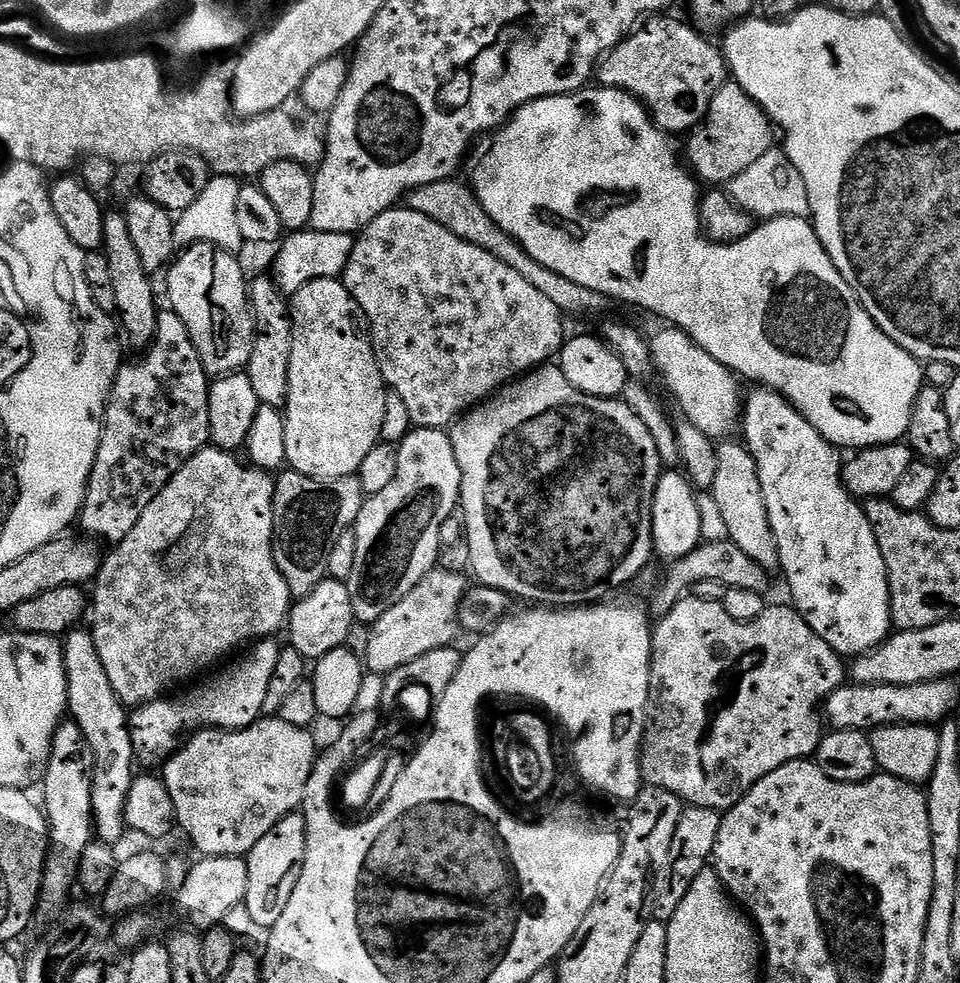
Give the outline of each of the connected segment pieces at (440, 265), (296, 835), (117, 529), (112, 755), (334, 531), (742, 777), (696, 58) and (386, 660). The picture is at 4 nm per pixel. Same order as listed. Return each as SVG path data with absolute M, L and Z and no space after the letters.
M397 206L389 208L388 211L378 214L370 223L355 237L352 253L344 267L342 283L348 287L348 292L356 300L357 306L360 307L363 319L370 329L370 339L372 348L376 351L376 358L380 361L380 373L384 375L385 385L398 397L402 402L406 402L406 410L410 410L410 418L416 428L438 428L447 429L456 423L465 412L476 407L477 404L489 399L493 394L500 391L501 388L512 383L513 380L549 363L548 360L557 355L560 349L564 347L566 333L564 333L565 317L518 270L510 270L506 262L494 258L486 250L450 234L441 224L438 224L426 218L420 212L413 210L411 207Z
M300 810L282 818L282 822L278 822L270 834L258 841L258 846L248 851L248 881L243 906L250 918L254 918L257 929L271 930L278 918L282 918L282 910L286 910L286 902L290 902L290 894L294 894L294 886L302 874L305 858L306 822Z
M160 312L152 347L141 356L144 357L137 364L125 363L112 384L112 393L108 395L108 406L104 410L104 429L98 454L92 467L92 476L88 479L84 506L78 517L78 524L89 532L89 537L105 536L111 542L128 537L130 530L138 526L138 518L142 518L146 506L150 506L150 502L154 502L157 494L167 486L168 479L190 457L209 447L212 439L208 401L210 377L182 318L178 318L176 312Z
M80 631L68 632L62 644L64 673L68 683L68 712L82 730L86 742L90 742L90 750L94 750L92 819L95 835L99 843L116 846L126 833L124 807L134 779L132 768L136 755L132 745L130 712L114 694L110 678L106 678L106 666L102 666L102 658L98 658L91 635Z
M284 470L275 477L275 481L272 503L274 562L293 597L308 596L328 576L330 550L334 542L338 542L338 538L342 538L342 534L355 525L366 497L359 475L343 476L337 480L317 480Z
M696 594L685 595L668 613L659 617L652 634L652 665L650 666L650 694L648 695L648 723L644 729L644 742L640 749L640 775L643 783L658 788L668 788L680 797L685 805L694 808L715 808L727 810L734 807L749 790L766 774L778 770L778 766L795 760L815 757L820 739L826 735L826 724L822 719L822 705L832 692L846 684L844 664L839 652L805 622L795 607L765 607L757 620L735 620L726 614L719 599L703 600Z
M672 14L653 15L600 61L599 83L605 88L621 88L624 92L632 93L647 108L648 115L661 132L691 133L707 116L710 102L714 102L714 94L718 94L718 90L730 76L728 65L724 63L723 51L717 45L715 48L708 40L711 39L705 33L697 30L691 23L683 24L682 21L675 20Z
M433 570L422 578L422 582L405 600L386 610L386 614L371 625L367 671L387 674L414 662L414 658L422 658L422 654L430 654L430 650L455 645L460 604L466 595L464 579L458 572Z

